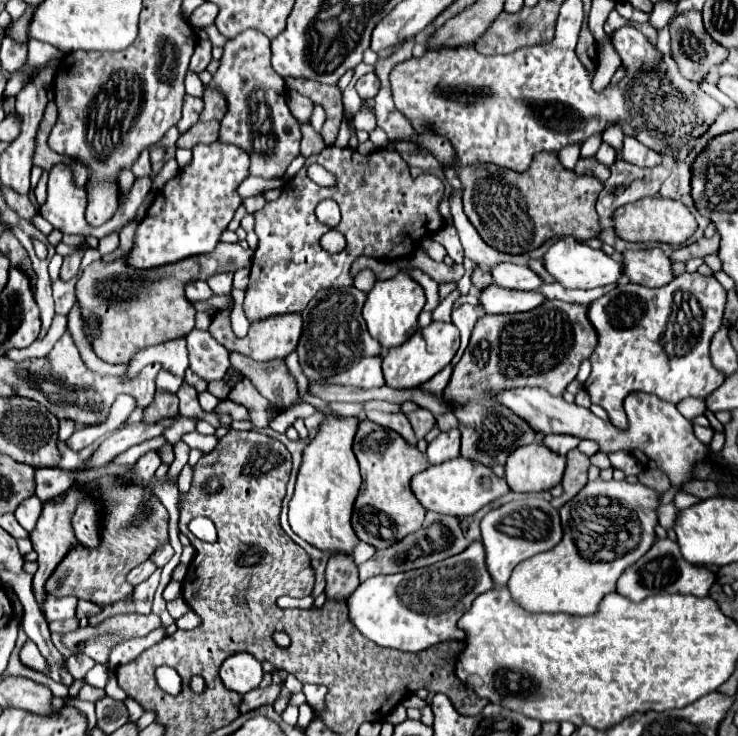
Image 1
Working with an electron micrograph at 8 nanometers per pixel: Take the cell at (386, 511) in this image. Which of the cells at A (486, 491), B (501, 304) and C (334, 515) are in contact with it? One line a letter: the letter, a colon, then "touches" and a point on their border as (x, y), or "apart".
A: touches (413, 492)
B: apart
C: touches (360, 483)

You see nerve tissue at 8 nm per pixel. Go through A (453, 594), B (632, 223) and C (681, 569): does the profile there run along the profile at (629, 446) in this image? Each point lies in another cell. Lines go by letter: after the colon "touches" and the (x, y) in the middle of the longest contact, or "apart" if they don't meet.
A: apart
B: apart
C: apart

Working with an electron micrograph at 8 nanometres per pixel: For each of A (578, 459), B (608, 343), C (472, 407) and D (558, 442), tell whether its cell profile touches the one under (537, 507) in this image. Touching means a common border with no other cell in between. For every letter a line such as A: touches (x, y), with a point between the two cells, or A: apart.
A: touches (553, 506)
B: apart
C: apart
D: apart

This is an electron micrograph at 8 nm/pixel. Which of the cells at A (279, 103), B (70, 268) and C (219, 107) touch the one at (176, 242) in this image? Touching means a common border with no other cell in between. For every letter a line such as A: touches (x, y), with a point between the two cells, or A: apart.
A: touches (243, 150)
B: apart
C: apart

